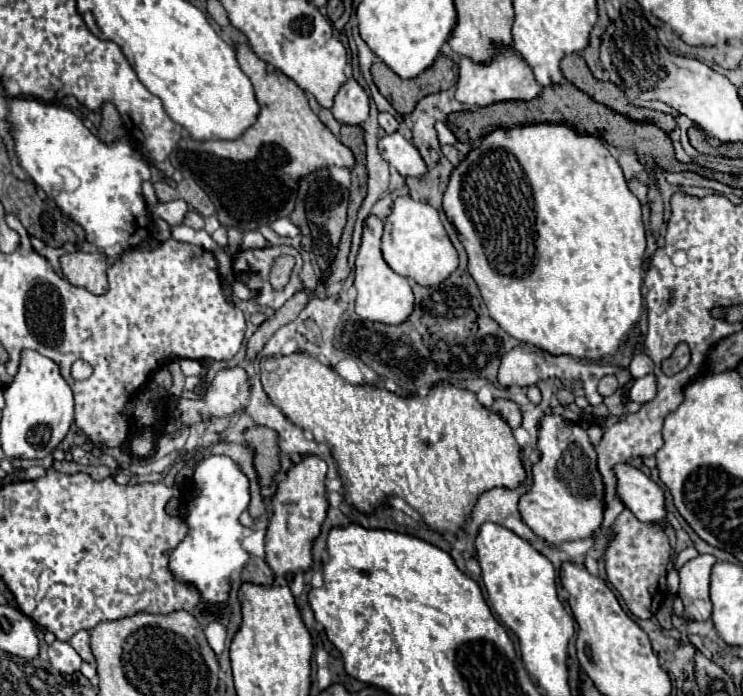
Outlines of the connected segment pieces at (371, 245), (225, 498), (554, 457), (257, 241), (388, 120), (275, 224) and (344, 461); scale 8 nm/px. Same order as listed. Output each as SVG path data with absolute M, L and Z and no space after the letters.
M369 216L367 224L363 228L363 242L359 256L355 260L355 288L357 288L357 300L355 300L355 312L363 320L381 322L381 324L403 324L415 306L413 290L407 282L407 278L395 274L387 262L381 256L381 234L383 234L383 222L377 216Z
M215 454L197 464L193 484L185 492L187 518L183 518L183 522L187 526L187 534L171 552L169 572L175 580L193 586L199 592L205 616L223 614L231 592L231 574L235 570L243 570L251 560L241 542L253 530L239 522L239 516L247 510L249 500L249 478L241 472L235 460Z
M555 414L543 418L539 428L541 460L533 466L533 486L519 500L523 522L549 544L561 546L573 540L589 540L603 524L605 486L597 470L597 452L587 432Z
M248 231L243 237L243 242L241 249L253 249L253 248L264 248L267 244L267 241L262 236L260 232L257 231Z
M381 112L381 114L379 114L379 126L381 126L387 134L391 134L391 132L395 132L395 130L399 128L397 120L395 120L389 112Z
M278 218L271 223L272 229L283 237L293 238L298 236L301 232L289 218Z
M297 352L297 354L291 354L291 356L281 356L281 358L263 358L261 360L261 382L263 382L263 388L269 394L271 402L275 406L279 406L283 410L283 414L293 424L301 426L303 430L309 430L317 442L323 442L323 444L327 444L331 448L331 454L333 454L333 458L337 462L337 468L339 468L339 476L343 480L345 500L349 504L353 504L363 514L373 514L391 496L399 496L411 508L415 508L421 514L423 522L431 530L455 536L469 522L473 506L475 506L477 498L483 492L487 492L491 488L511 488L513 490L513 488L517 488L517 486L521 486L525 482L525 468L523 468L523 462L521 462L521 446L515 442L515 436L513 436L511 428L507 426L507 422L499 414L487 410L485 406L481 406L477 396L473 392L469 392L469 390L459 390L459 388L455 388L451 384L437 384L437 386L431 388L429 396L425 396L425 398L405 398L405 396L397 396L397 394L387 392L385 388L377 388L377 386L365 386L365 384L353 386L353 384L345 382L333 368L321 364L319 360L315 360L315 358L311 358L311 356L303 354L303 352Z

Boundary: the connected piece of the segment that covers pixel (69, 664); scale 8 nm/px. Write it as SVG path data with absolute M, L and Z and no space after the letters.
M55 640L49 646L49 660L51 660L51 666L61 674L73 674L83 664L81 656L71 648L69 642L63 642L63 640Z

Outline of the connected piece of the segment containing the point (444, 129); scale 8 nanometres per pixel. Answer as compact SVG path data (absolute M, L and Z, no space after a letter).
M445 122L435 124L435 128L437 128L437 132L439 132L439 142L441 142L441 144L457 144L457 142L459 142L457 136L453 134L453 130L451 130Z

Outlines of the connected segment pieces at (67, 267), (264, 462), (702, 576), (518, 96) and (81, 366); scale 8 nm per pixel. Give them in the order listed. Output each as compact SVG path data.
M71 252L61 256L61 270L73 286L87 288L93 294L107 292L107 258L101 252Z
M251 426L245 432L247 444L255 448L255 468L259 472L259 478L263 484L273 486L273 476L281 468L279 460L279 436L275 430L269 430L265 426Z
M699 554L695 560L687 562L679 570L679 592L677 596L685 604L687 616L691 616L695 622L703 622L711 618L711 600L709 600L709 576L711 568L717 562L711 554Z
M511 48L497 54L493 58L493 62L487 66L471 64L471 60L467 60L467 58L461 58L461 62L459 62L459 82L457 82L455 98L463 104L483 108L483 106L491 106L497 102L513 102L513 100L529 102L529 100L537 98L539 92L541 92L541 88L539 88L539 84L535 84L535 76L533 76L531 68L527 68L523 58Z
M77 360L77 362L73 364L73 370L71 370L71 374L73 374L75 380L87 378L87 376L91 376L91 372L93 372L93 368L91 368L87 362L83 362L83 360Z

